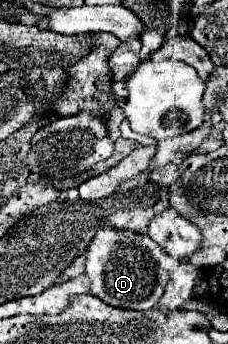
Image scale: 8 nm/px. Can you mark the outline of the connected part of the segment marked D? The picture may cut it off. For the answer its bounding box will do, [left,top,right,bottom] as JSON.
[85,228,177,310]

